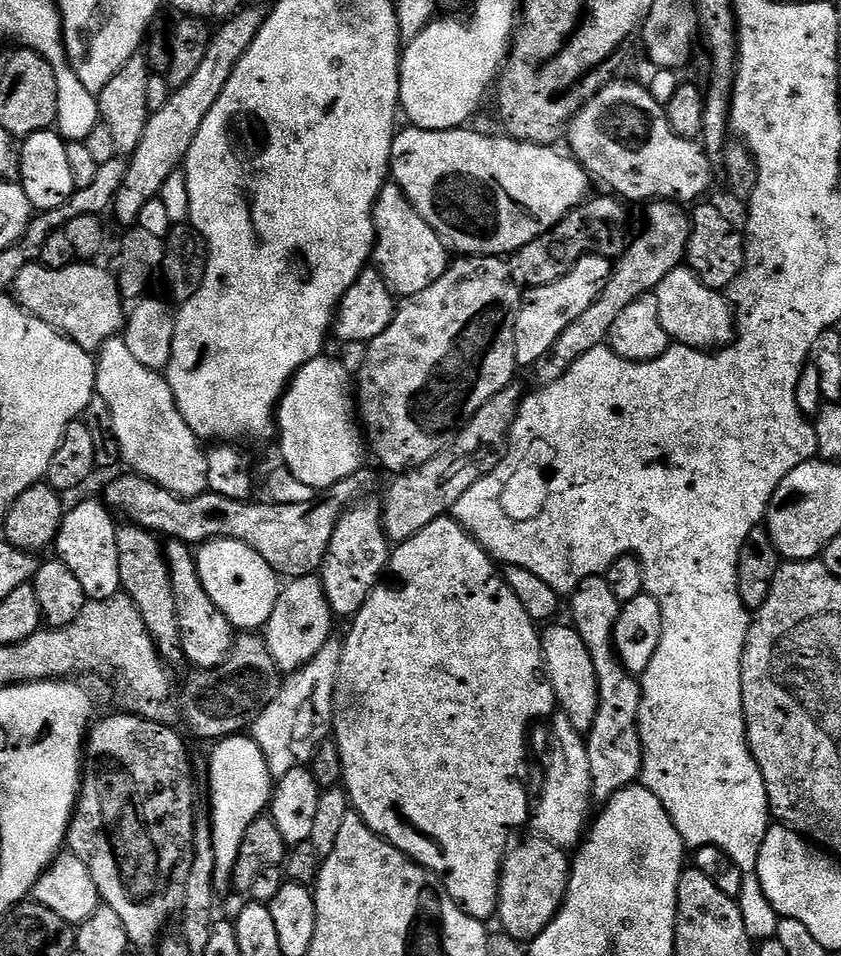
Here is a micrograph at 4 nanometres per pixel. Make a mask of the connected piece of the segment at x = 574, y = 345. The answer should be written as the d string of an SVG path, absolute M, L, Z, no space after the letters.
M653 200L647 205L648 217L644 220L644 233L633 239L625 247L624 252L612 265L612 273L606 282L602 294L583 314L578 314L566 330L554 342L552 351L539 361L541 381L552 384L566 374L568 367L582 354L601 347L610 334L610 326L614 326L614 318L626 310L633 302L651 293L670 270L681 267L685 263L688 251L688 235L692 232L690 216L683 212L679 203L670 200Z

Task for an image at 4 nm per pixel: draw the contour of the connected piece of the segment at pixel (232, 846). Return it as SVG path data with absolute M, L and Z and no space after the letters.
M233 734L215 745L208 760L208 796L212 799L212 841L216 859L217 889L229 887L232 871L238 862L242 838L258 817L265 815L272 799L274 777L268 769L267 758L251 735Z

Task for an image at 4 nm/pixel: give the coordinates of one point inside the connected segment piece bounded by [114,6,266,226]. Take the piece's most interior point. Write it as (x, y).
(170, 132)

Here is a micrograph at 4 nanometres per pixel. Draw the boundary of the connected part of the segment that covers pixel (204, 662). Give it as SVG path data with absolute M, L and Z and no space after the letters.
M169 539L164 549L168 560L170 582L174 590L174 606L178 610L178 630L180 631L180 651L183 659L188 659L193 669L211 670L217 668L228 657L234 643L234 629L229 620L216 609L214 602L198 578L196 553L181 540Z

